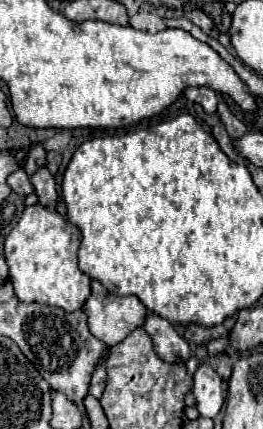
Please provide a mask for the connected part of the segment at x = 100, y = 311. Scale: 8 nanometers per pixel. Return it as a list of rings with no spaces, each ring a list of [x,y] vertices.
[[[93,281],[91,297],[83,305],[83,313],[89,319],[91,333],[111,347],[125,339],[129,331],[143,325],[147,309],[137,297],[113,295],[99,281]]]

